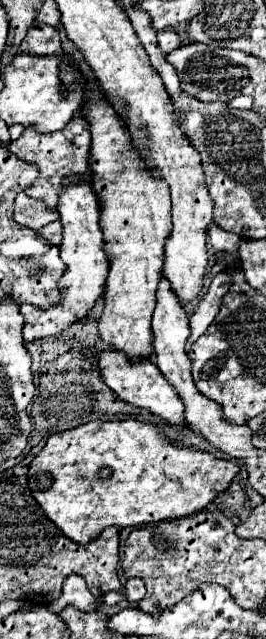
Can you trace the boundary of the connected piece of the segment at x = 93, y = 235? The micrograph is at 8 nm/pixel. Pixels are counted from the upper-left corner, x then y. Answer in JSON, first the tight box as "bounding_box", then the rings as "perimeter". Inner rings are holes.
{"bounding_box":[20,179,108,343],"perimeter":[[[64,179],[64,191],[58,201],[58,213],[60,221],[64,225],[64,237],[60,245],[60,259],[66,263],[66,271],[58,281],[58,291],[60,291],[60,303],[50,305],[50,307],[36,307],[30,303],[20,305],[20,311],[26,319],[24,323],[24,341],[30,343],[34,339],[58,335],[64,329],[68,329],[74,321],[84,319],[90,315],[92,307],[104,293],[104,283],[108,277],[108,259],[104,253],[104,237],[102,229],[98,225],[100,217],[100,203],[98,197],[94,195],[94,189],[90,181],[82,183],[68,183]]]}

